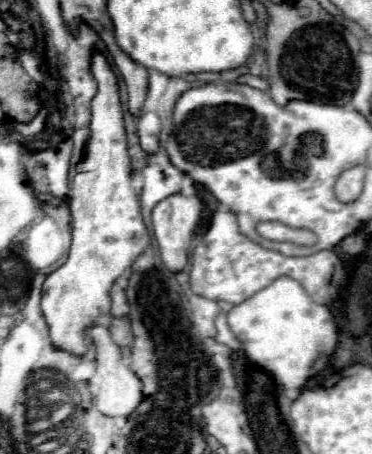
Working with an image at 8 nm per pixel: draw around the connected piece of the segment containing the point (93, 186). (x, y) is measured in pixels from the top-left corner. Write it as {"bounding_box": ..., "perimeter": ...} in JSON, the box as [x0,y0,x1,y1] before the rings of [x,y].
{"bounding_box":[41,50,151,356],"perimeter":[[[93,50],[89,70],[99,88],[91,100],[89,138],[83,146],[83,156],[77,162],[71,186],[73,244],[67,262],[47,276],[41,300],[51,330],[51,342],[77,356],[87,350],[85,330],[99,314],[107,314],[111,308],[109,290],[113,282],[131,268],[151,240],[141,216],[139,196],[131,186],[133,168],[127,152],[127,132],[123,126],[117,78],[99,50]]]}

